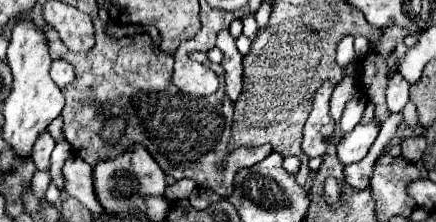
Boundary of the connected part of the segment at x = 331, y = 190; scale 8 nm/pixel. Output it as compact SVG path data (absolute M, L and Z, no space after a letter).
M328 179L328 181L326 181L324 199L326 199L328 203L338 203L338 199L340 199L340 187L338 187L338 181L336 181L336 179Z

